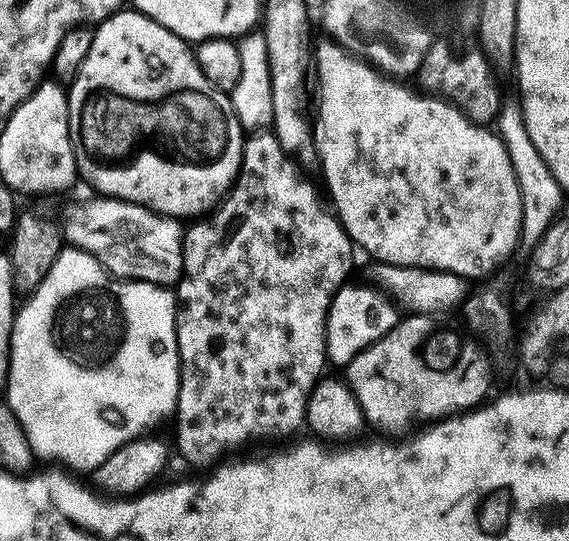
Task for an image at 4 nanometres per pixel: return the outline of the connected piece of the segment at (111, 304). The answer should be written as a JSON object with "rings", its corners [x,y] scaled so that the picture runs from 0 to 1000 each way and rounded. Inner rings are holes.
{"rings":[[[114,457],[88,492],[81,514],[47,549],[42,564],[33,564],[21,595],[21,617],[14,625],[14,708],[11,745],[32,773],[39,795],[56,826],[58,845],[93,850],[93,860],[111,861],[134,872],[160,874],[193,839],[200,839],[218,821],[251,808],[258,791],[281,784],[309,760],[309,738],[316,719],[316,641],[309,630],[309,543],[301,530],[285,525],[265,525],[248,518],[213,518],[199,514],[174,484],[142,458]]]}

